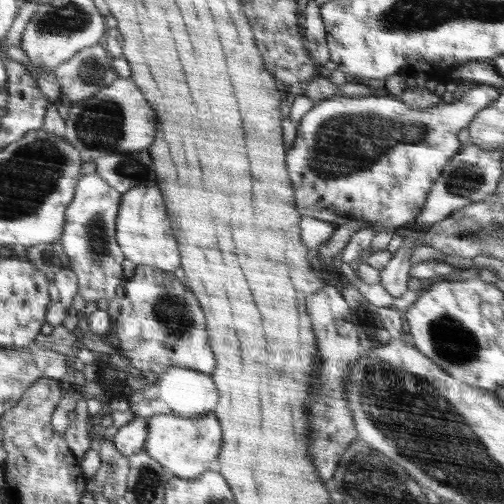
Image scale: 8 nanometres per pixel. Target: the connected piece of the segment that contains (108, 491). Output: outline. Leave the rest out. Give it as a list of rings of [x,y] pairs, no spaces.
[[[102,438],[100,446],[100,468],[88,480],[86,490],[92,495],[100,494],[104,498],[116,500],[127,491],[130,472],[128,457],[116,449],[112,439]]]

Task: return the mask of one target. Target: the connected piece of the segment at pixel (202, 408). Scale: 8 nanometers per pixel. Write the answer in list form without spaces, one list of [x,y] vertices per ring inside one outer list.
[[[172,366],[162,372],[154,384],[147,385],[142,392],[136,392],[128,397],[130,410],[135,415],[153,417],[157,414],[196,417],[212,412],[217,405],[219,394],[211,374],[186,367]]]

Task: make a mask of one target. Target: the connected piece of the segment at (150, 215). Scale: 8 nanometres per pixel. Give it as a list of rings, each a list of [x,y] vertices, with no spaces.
[[[139,185],[124,194],[116,223],[117,243],[130,262],[173,272],[181,267],[182,256],[160,192],[155,185]]]

